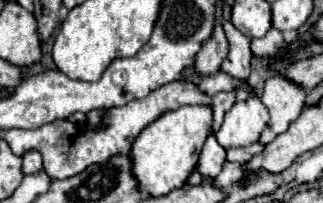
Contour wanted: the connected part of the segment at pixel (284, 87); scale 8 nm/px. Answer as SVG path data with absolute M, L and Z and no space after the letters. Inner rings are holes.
M276 74L264 82L262 102L270 112L270 122L264 128L260 142L270 144L278 134L286 132L290 122L294 122L306 100L306 90L300 84L294 84L284 74Z

